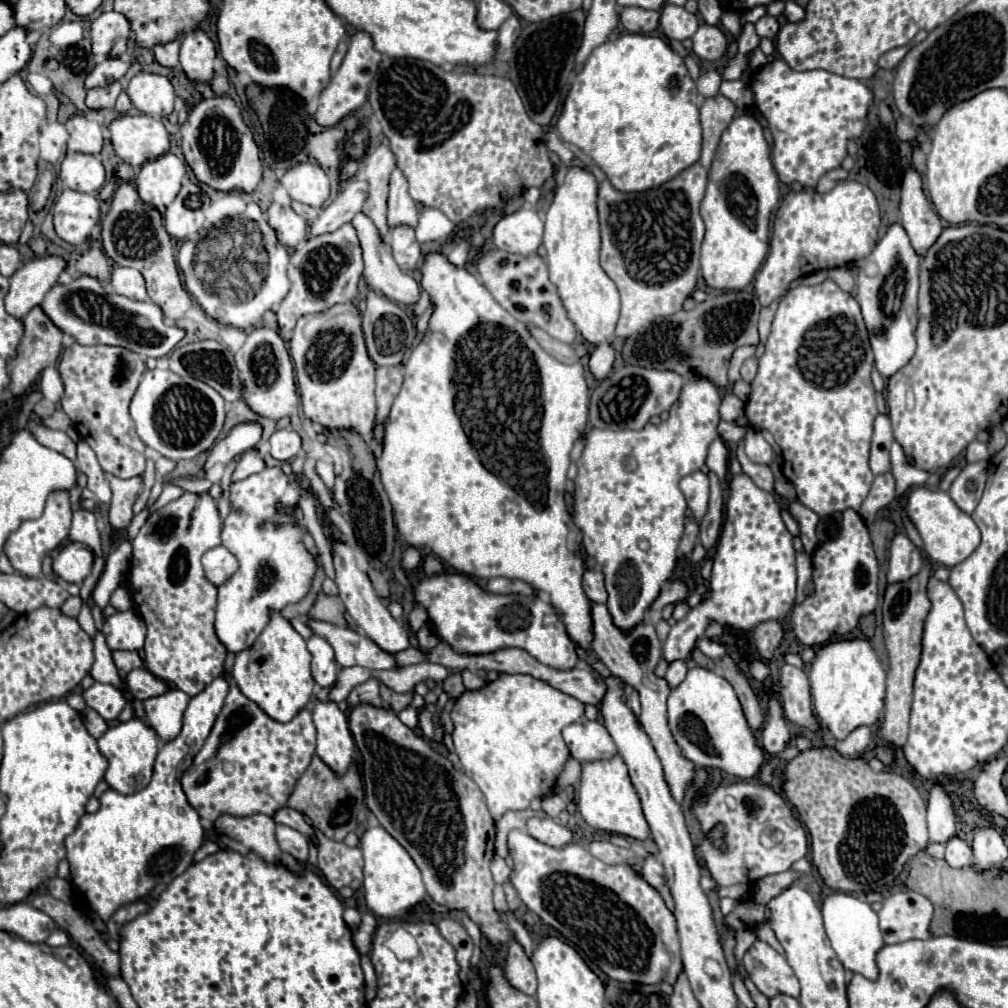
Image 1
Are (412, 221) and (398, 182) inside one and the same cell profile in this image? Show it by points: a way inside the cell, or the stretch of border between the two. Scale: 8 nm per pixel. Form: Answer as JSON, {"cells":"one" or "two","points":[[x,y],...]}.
{"cells":"one","points":[[401,200]]}

